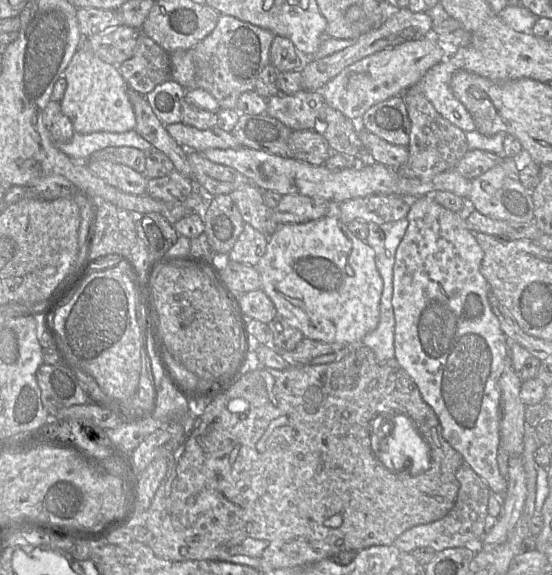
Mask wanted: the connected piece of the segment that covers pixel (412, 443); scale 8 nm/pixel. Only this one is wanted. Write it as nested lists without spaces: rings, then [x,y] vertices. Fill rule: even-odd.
[[[404,414],[390,416],[390,424],[381,427],[382,437],[380,440],[380,460],[386,468],[392,471],[409,470],[411,476],[418,476],[429,470],[431,466],[430,447],[417,430],[413,421]]]

